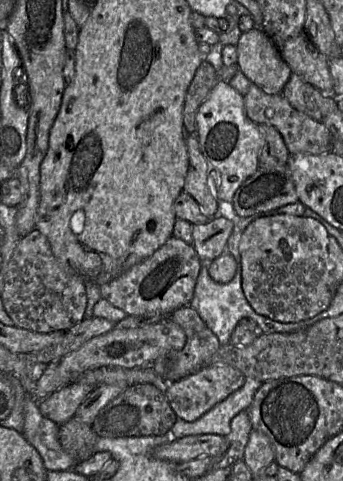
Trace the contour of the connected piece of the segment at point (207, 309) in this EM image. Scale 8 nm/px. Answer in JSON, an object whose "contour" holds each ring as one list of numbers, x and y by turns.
{"contour":[[300,201,296,203,288,204,277,209,269,210,266,212,255,213,248,217,240,218,238,223,233,227,232,234,230,235,227,246,226,253,233,256,236,262,236,271,232,280,228,283,221,284,214,281,208,272,208,264,203,264,198,275,193,298,190,305,195,309,200,315,201,319,205,322,207,327,217,336,219,343,221,345,229,344,231,334,238,324,239,320,242,318,251,318,258,325,258,331,265,334,271,333,287,333,291,331,301,330,306,328,303,322,290,322,282,323,278,321,271,320,263,315,256,313,253,308,248,303,241,286,241,259,239,254,239,243,245,228,255,219,260,217,273,216,278,214,288,214,293,216,303,216,305,209,307,207]]}

